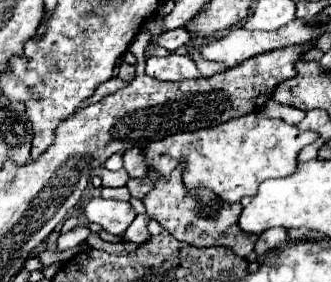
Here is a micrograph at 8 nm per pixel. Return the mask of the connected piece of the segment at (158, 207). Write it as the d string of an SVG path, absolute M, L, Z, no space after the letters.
M178 167L172 175L170 181L158 179L158 173L148 169L146 177L154 181L154 189L144 197L146 213L156 219L164 229L168 229L178 241L184 241L194 247L212 247L212 245L222 245L232 249L236 255L246 257L256 243L256 235L244 235L238 227L238 215L242 213L240 203L224 203L218 199L212 191L206 189L194 189L186 191L182 185L182 167Z

